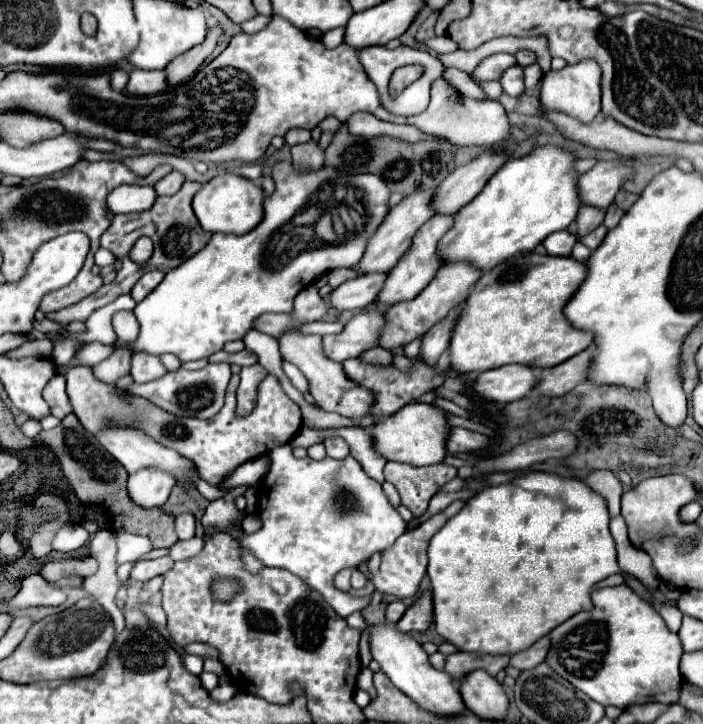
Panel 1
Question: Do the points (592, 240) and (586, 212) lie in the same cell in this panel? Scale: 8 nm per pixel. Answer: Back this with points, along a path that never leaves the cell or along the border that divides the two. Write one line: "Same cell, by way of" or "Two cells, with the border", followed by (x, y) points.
Two cells, with the border (579, 239), (585, 237), (586, 234), (592, 233), (596, 228), (598, 228), (598, 226), (603, 225)

